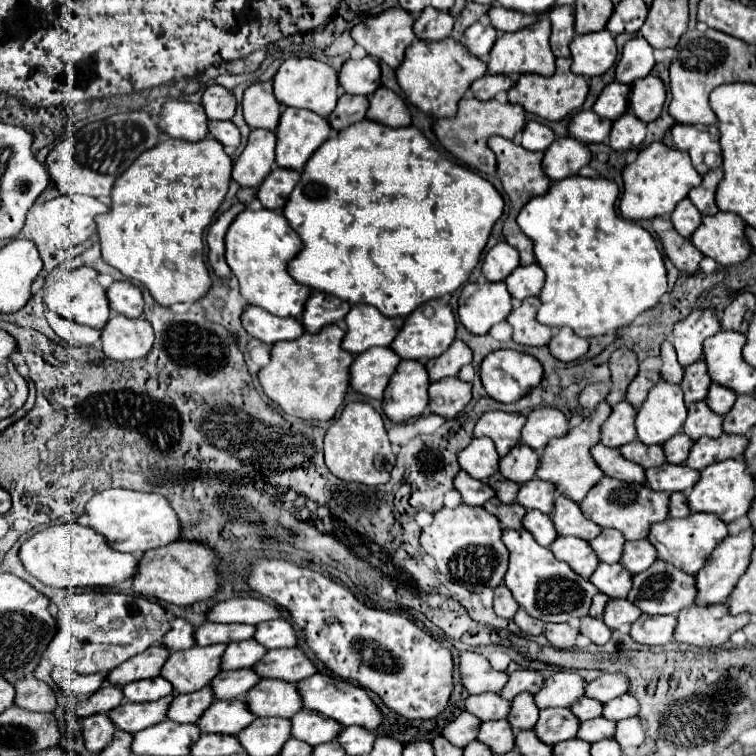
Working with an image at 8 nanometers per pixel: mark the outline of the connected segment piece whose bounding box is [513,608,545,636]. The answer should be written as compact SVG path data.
M523 608L517 610L517 614L515 614L513 620L515 620L515 624L517 624L525 634L531 634L531 636L539 636L539 634L543 634L545 624L543 624L541 620L533 620L533 616L529 616Z

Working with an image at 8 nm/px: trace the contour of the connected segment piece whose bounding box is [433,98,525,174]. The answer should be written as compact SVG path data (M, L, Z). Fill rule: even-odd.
M463 98L459 102L459 110L453 118L441 118L435 120L433 132L439 140L439 144L451 152L457 160L467 164L469 168L483 172L483 174L493 174L495 172L495 154L489 150L487 140L497 132L497 136L503 138L513 138L525 124L525 110L517 104L501 104L497 100L481 102L475 98Z

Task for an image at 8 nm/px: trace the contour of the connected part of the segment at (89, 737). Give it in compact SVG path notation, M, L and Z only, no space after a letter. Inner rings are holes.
M93 714L81 720L81 724L83 724L85 746L95 754L99 754L113 740L113 732L117 730L107 714Z

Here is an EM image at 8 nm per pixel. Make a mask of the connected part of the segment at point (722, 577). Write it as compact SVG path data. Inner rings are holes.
M745 528L739 534L727 536L725 540L721 540L721 544L717 544L713 554L705 562L705 568L701 568L701 572L697 572L697 590L699 590L697 604L725 602L729 598L729 594L733 592L739 576L747 570L753 548L755 548L755 530L753 528Z

